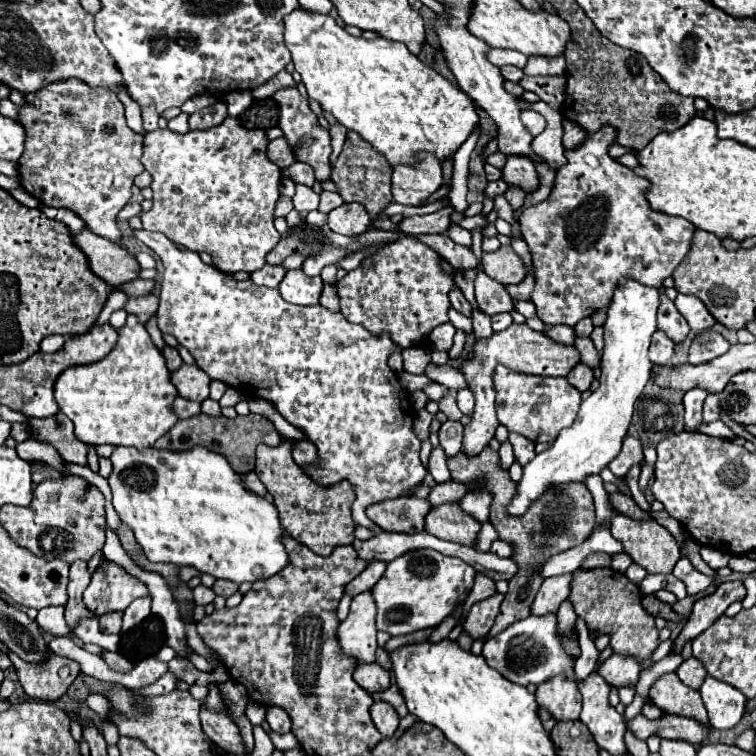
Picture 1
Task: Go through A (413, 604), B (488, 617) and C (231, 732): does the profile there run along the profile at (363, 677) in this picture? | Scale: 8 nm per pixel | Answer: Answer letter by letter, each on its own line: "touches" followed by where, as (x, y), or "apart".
A: apart
B: apart
C: apart

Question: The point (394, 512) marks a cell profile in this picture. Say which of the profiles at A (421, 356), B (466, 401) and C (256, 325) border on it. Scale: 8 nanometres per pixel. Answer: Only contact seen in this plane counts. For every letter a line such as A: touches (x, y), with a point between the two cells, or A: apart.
A: apart
B: apart
C: touches (381, 502)

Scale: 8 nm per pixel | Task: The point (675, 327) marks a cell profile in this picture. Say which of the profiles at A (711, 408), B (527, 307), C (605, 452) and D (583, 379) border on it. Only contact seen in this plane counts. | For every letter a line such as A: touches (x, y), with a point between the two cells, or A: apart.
A: apart
B: apart
C: touches (657, 310)
D: apart

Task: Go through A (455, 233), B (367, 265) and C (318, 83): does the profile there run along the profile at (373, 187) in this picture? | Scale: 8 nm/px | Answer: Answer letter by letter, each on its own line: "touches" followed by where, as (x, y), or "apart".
A: apart
B: apart
C: touches (371, 147)

